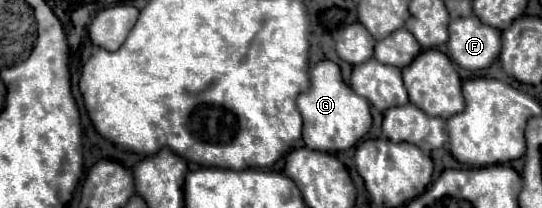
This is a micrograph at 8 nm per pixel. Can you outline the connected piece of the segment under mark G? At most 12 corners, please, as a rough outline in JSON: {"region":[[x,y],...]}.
{"region":[[331,60],[297,98],[303,142],[341,152],[371,128],[371,108]]}

